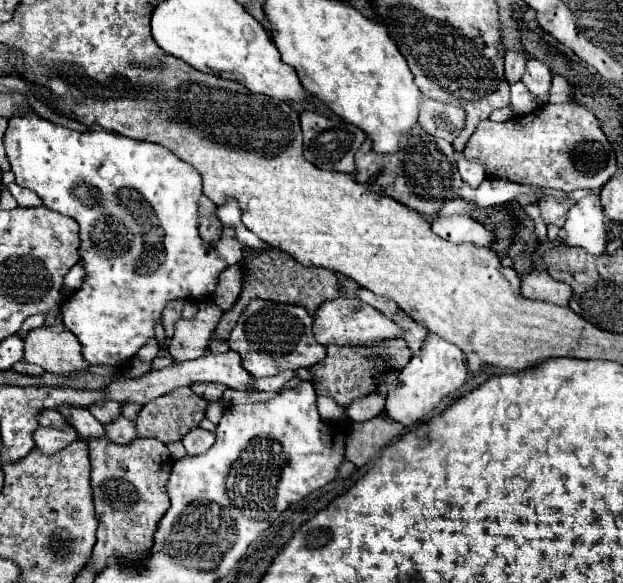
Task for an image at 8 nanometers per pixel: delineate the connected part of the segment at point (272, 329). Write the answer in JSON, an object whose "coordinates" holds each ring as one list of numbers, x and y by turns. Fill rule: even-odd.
{"coordinates":[[252,300,242,312,236,328,232,330,228,344,240,354,242,366,254,376,274,376,282,370,308,368,326,356,326,348,314,340,312,316,302,306,274,304,268,300]]}

